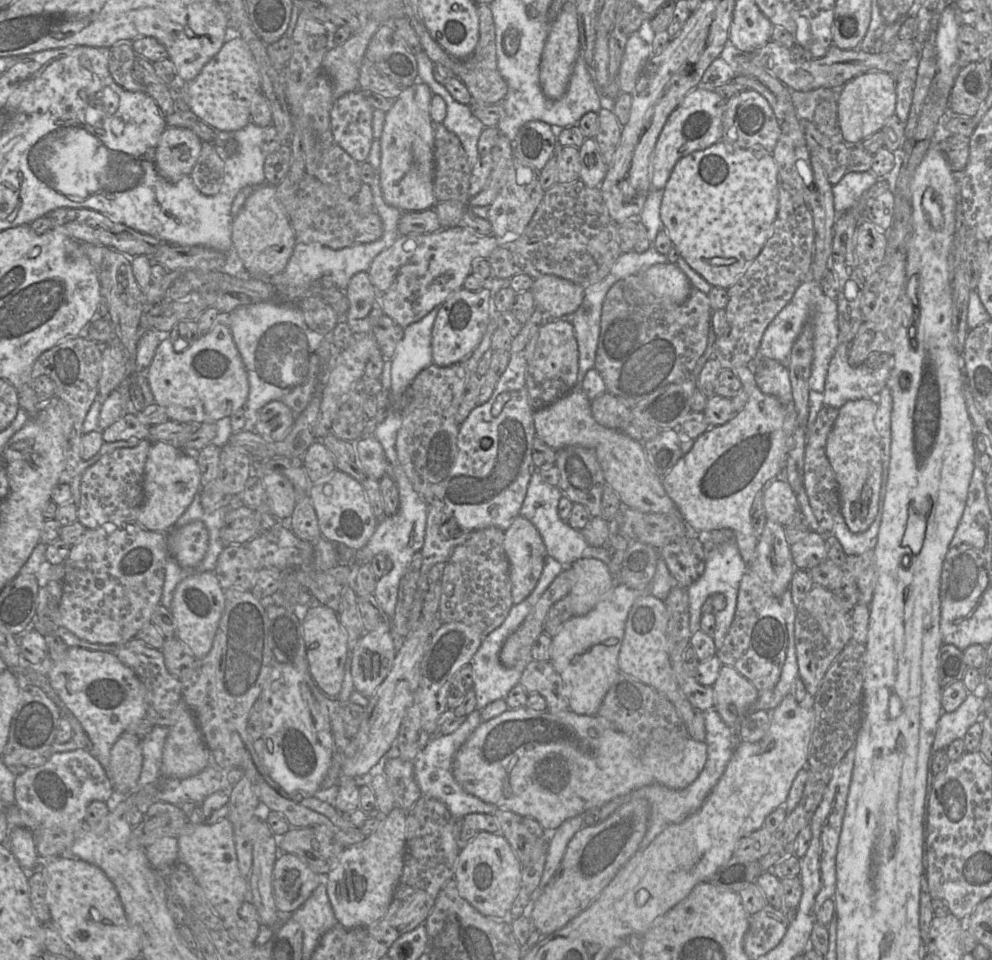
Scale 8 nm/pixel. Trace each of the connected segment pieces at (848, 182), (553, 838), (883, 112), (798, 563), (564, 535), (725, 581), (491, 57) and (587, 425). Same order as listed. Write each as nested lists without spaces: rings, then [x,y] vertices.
[[[848,171],[843,178],[833,185],[834,208],[837,215],[850,210],[861,196],[879,179],[871,171]]]
[[[584,814],[565,820],[556,830],[545,830],[549,838],[548,854],[543,876],[538,886],[541,893],[554,876],[565,855],[569,842],[584,825]]]
[[[869,71],[847,82],[838,93],[838,122],[843,139],[848,144],[859,144],[882,130],[896,110],[896,81],[887,73]]]
[[[810,530],[799,542],[790,546],[796,568],[810,570],[827,558],[825,535]]]
[[[535,470],[528,484],[520,515],[528,519],[537,528],[544,541],[547,555],[553,557],[565,567],[582,558],[596,558],[608,565],[611,560],[605,546],[590,546],[584,539],[581,530],[572,528],[568,521],[563,521],[560,518],[558,504],[562,496],[563,493],[559,487],[546,483],[539,472]]]
[[[734,536],[733,538],[707,551],[704,573],[686,589],[689,598],[691,634],[700,629],[702,605],[705,600],[715,593],[721,593],[725,596],[727,600],[726,608],[722,611],[713,612],[716,620],[713,639],[717,651],[723,646],[725,637],[734,619],[740,581],[745,572],[748,570],[748,567],[749,566],[743,561],[741,557]]]
[[[476,3],[479,19],[479,37],[474,51],[452,63],[452,75],[458,77],[467,87],[472,99],[480,105],[502,103],[508,86],[501,76],[496,59],[495,28],[489,4]]]
[[[573,388],[554,403],[533,412],[535,435],[545,444],[560,450],[567,446],[580,446],[595,452],[606,484],[617,493],[624,507],[643,513],[680,515],[675,503],[666,493],[662,478],[649,466],[642,441],[635,441],[620,430],[598,424],[591,412],[591,400],[582,388]]]

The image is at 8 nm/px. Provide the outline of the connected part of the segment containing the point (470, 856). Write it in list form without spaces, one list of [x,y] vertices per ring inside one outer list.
[[[479,832],[460,851],[455,880],[460,895],[480,913],[492,919],[512,920],[511,908],[522,886],[522,863],[500,832]]]

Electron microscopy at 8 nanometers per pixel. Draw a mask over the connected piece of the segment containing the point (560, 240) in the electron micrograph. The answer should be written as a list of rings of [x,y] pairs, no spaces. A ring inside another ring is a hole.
[[[579,179],[567,184],[555,183],[545,191],[532,219],[518,238],[511,241],[498,239],[498,246],[487,258],[491,277],[509,280],[518,274],[528,275],[532,279],[554,275],[586,289],[604,279],[622,254],[617,229],[618,225],[610,217],[599,187],[589,188]]]

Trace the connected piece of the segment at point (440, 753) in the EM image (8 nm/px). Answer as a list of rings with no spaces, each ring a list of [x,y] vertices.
[[[474,710],[464,723],[451,734],[434,736],[414,760],[414,775],[422,796],[432,797],[443,802],[457,820],[471,813],[494,814],[497,806],[484,802],[466,792],[455,780],[452,764],[456,753],[482,722],[481,711]]]

